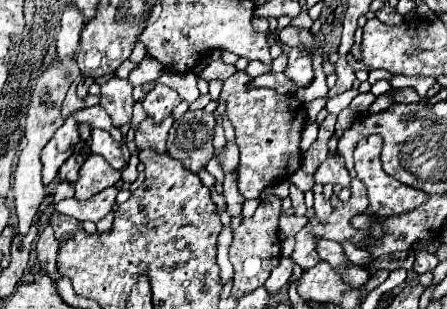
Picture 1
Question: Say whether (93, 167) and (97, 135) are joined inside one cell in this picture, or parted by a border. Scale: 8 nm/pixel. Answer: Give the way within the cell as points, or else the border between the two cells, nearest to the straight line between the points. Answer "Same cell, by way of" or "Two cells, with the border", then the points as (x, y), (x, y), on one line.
Two cells, with the border (91, 154), (97, 154), (101, 157), (104, 157), (108, 161), (108, 164), (112, 165), (112, 168), (121, 171)

